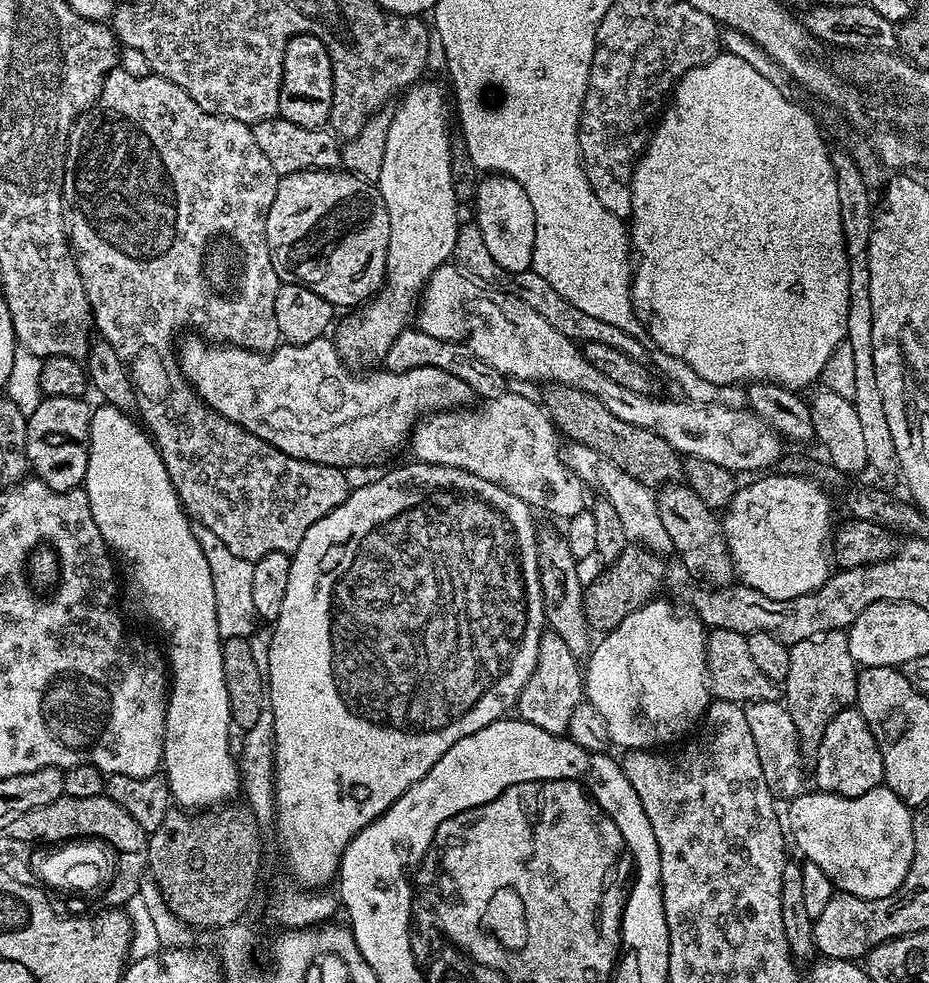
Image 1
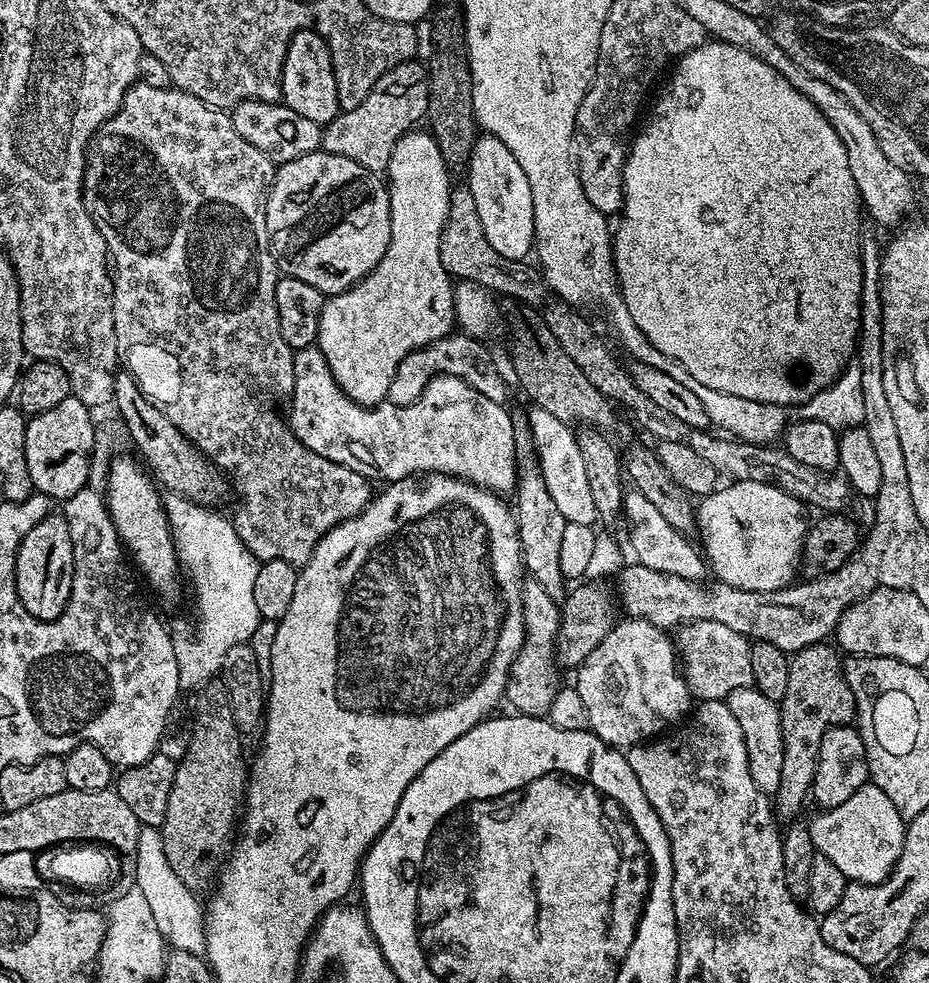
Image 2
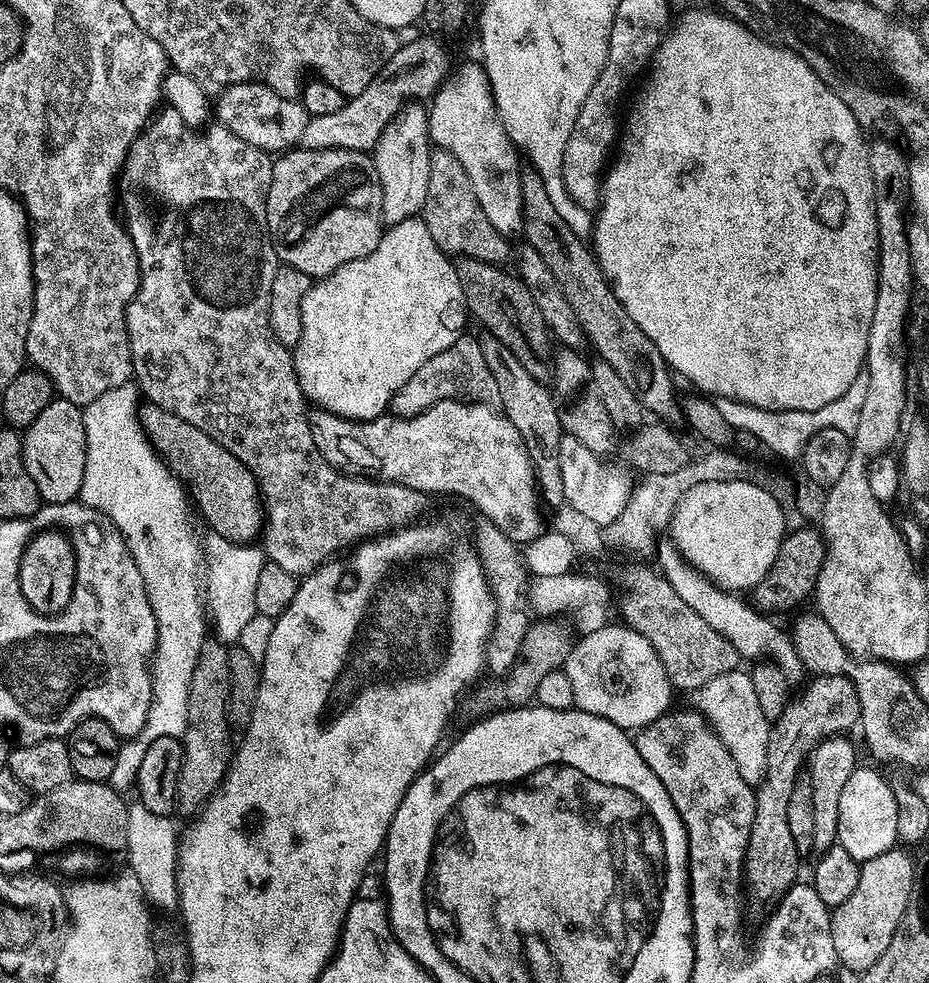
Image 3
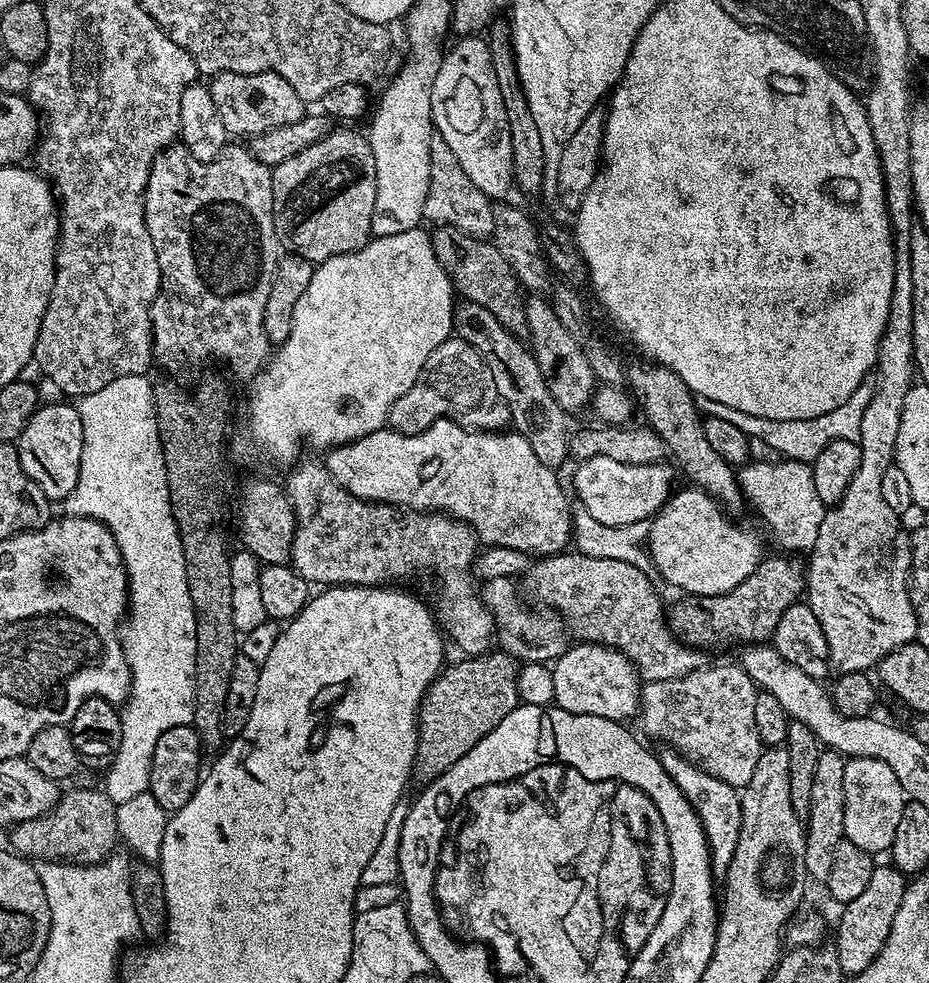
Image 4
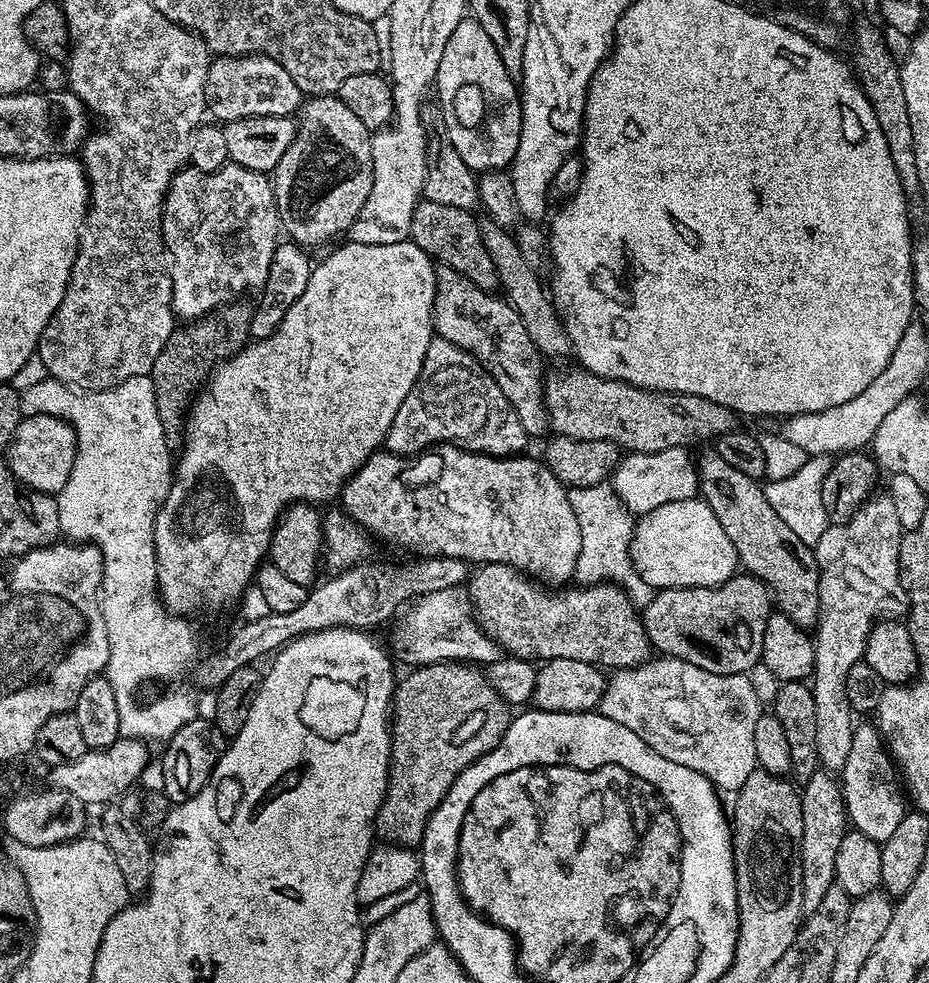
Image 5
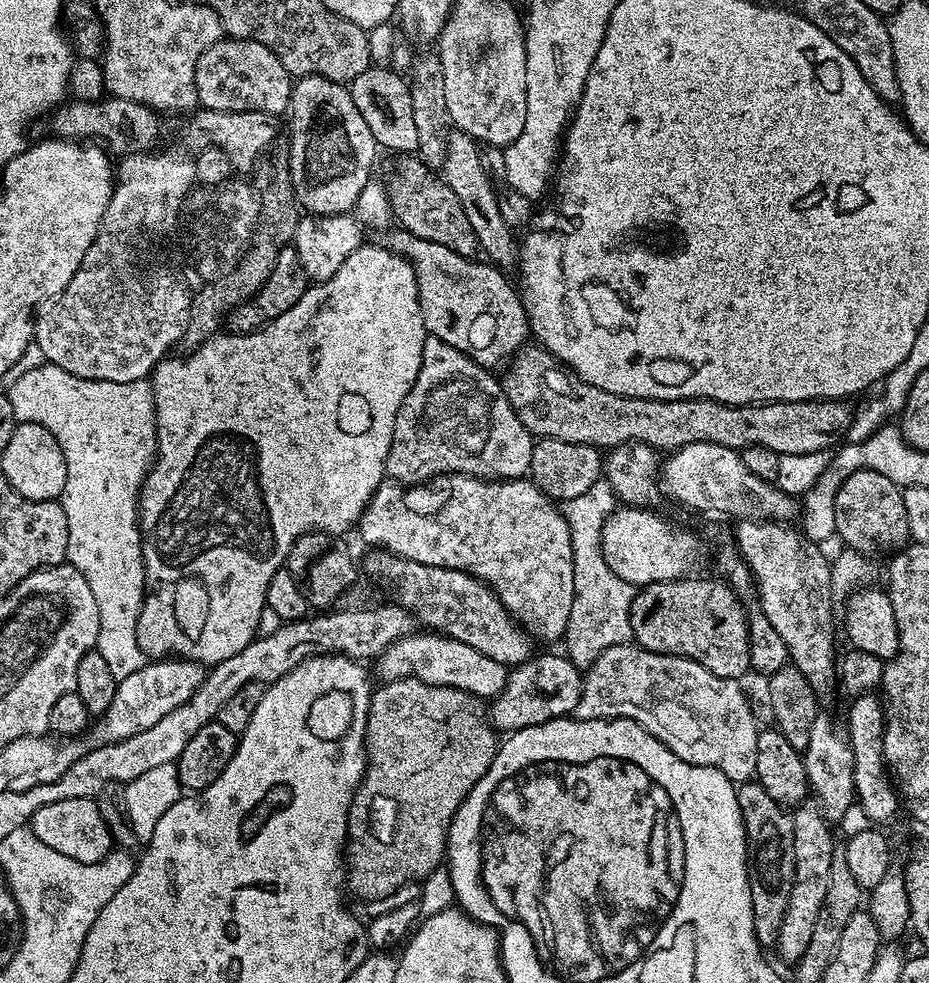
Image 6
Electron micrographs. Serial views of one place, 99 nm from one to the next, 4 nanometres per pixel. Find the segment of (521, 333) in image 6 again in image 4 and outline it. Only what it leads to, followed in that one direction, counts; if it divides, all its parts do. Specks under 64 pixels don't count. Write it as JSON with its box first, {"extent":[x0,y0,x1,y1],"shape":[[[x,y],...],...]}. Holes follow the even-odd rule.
{"extent":[454,303,570,470],"shape":[[[461,303],[454,313],[454,324],[457,337],[474,346],[486,362],[487,369],[494,377],[494,386],[511,412],[511,427],[526,438],[544,466],[550,466],[553,470],[560,469],[569,455],[570,427],[566,422],[568,414],[554,402],[530,348],[519,337],[506,330],[494,314],[476,303]]]}

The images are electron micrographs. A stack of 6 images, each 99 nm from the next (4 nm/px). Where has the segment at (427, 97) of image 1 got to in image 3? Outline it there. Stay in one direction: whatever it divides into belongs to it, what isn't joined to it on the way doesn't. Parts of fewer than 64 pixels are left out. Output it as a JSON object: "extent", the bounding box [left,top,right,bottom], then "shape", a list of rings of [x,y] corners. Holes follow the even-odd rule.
{"extent":[292,218,470,420],"shape":[[[413,218],[398,222],[385,231],[378,246],[374,246],[374,250],[366,254],[366,258],[346,262],[346,266],[338,266],[338,270],[334,270],[330,275],[317,279],[306,294],[306,298],[302,298],[302,338],[292,352],[300,389],[317,409],[332,412],[335,416],[347,420],[372,420],[375,416],[383,416],[389,411],[394,394],[398,394],[398,390],[402,390],[402,386],[406,386],[406,382],[410,382],[410,378],[418,374],[419,368],[426,366],[426,362],[430,362],[434,354],[450,350],[450,346],[454,346],[454,342],[458,342],[458,338],[465,335],[464,323],[469,323],[469,320],[470,313],[464,306],[462,282],[458,282],[455,263],[437,246],[434,238],[430,238],[430,230],[424,225],[423,219]]]}

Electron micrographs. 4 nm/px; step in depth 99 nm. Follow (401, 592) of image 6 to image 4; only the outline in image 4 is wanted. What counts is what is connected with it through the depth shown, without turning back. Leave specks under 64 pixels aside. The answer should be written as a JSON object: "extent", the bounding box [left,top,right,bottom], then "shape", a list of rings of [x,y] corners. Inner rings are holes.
{"extent":[523,550,705,681],"shape":[[[565,550],[554,556],[546,556],[529,563],[523,573],[523,591],[537,596],[541,605],[555,610],[559,619],[568,623],[567,631],[576,635],[577,641],[585,644],[605,644],[607,648],[617,648],[629,660],[641,681],[673,680],[682,678],[691,672],[697,672],[705,667],[705,653],[698,648],[692,648],[679,640],[668,629],[666,604],[660,601],[658,593],[652,589],[649,573],[643,567],[630,562],[622,562],[614,558],[590,558],[586,554],[575,550]]]}

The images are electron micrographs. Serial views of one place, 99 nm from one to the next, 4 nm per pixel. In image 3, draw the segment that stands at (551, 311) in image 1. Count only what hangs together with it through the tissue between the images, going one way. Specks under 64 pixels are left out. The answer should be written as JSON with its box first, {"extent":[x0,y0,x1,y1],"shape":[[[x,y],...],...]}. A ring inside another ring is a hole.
{"extent":[422,154,509,266],"shape":[[[433,154],[430,158],[430,190],[426,194],[422,219],[430,230],[430,238],[434,238],[449,257],[501,266],[509,263],[509,241],[486,222],[482,206],[478,206],[478,198],[474,198],[474,186],[470,186],[470,178],[466,178],[466,170],[462,170],[458,158],[447,154]]]}

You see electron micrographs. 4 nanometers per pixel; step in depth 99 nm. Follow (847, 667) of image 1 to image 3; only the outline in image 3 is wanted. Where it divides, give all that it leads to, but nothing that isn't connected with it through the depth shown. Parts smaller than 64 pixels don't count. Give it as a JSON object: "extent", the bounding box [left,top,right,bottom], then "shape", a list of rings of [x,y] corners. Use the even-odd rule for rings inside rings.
{"extent":[743,674,860,905],"shape":[[[816,674],[812,681],[809,679],[803,685],[800,693],[793,695],[788,705],[782,710],[780,717],[771,725],[768,733],[768,749],[766,750],[766,770],[764,779],[756,788],[756,809],[754,810],[754,822],[750,830],[750,842],[746,846],[746,858],[744,859],[743,887],[749,901],[757,900],[760,904],[771,905],[785,896],[797,883],[796,871],[800,868],[801,855],[794,846],[794,840],[790,838],[790,826],[786,822],[786,810],[790,803],[790,794],[796,785],[796,779],[802,774],[808,755],[813,748],[825,740],[828,736],[848,734],[860,723],[860,703],[854,686],[844,676],[825,676]]]}

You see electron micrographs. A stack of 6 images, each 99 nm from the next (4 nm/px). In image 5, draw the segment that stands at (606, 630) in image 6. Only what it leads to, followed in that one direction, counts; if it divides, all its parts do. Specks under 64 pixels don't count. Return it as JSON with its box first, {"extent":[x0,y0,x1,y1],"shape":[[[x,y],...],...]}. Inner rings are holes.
{"extent":[569,483,654,605],"shape":[[[607,483],[573,488],[569,491],[570,506],[578,518],[578,530],[582,530],[582,550],[578,550],[578,562],[574,577],[577,585],[615,584],[637,605],[649,604],[654,595],[652,587],[634,570],[630,558],[630,542],[634,517],[616,496],[616,491]]]}

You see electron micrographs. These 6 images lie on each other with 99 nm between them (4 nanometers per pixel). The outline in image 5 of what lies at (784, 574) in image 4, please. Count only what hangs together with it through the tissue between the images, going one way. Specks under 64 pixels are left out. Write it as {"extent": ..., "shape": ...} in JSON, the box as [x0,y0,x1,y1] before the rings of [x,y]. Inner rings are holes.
{"extent":[642,574,774,676],"shape":[[[737,574],[713,588],[661,588],[649,604],[643,605],[642,619],[648,641],[661,657],[684,660],[714,674],[742,676],[761,663],[762,638],[766,622],[774,615],[774,601],[767,584],[757,576]]]}

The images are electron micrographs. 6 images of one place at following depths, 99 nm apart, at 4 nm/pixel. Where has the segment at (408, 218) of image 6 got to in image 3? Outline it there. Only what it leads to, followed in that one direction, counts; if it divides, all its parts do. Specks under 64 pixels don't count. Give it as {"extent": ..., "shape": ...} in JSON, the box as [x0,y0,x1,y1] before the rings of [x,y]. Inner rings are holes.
{"extent":[455,258,554,381],"shape":[[[467,258],[457,259],[455,265],[458,282],[462,282],[464,306],[468,309],[471,319],[477,320],[485,328],[483,331],[487,335],[493,336],[506,346],[534,379],[547,381],[552,375],[554,340],[533,295],[520,277],[512,272],[508,273],[507,267]]]}

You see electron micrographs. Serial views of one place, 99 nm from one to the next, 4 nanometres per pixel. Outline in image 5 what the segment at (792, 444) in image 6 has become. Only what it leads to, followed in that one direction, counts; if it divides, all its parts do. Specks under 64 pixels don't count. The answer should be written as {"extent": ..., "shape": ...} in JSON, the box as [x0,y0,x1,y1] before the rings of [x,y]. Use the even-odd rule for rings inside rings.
{"extent":[543,366,738,453],"shape":[[[579,366],[564,368],[561,372],[549,371],[543,381],[543,392],[553,433],[575,440],[614,442],[629,453],[683,448],[691,445],[691,440],[712,442],[738,428],[737,413],[718,406],[718,402],[710,402],[710,398],[651,392],[649,388],[595,376]]]}

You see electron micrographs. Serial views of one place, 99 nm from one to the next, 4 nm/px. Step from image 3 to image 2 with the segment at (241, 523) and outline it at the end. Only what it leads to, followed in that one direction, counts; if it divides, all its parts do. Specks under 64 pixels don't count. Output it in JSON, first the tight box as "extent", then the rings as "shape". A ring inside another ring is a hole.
{"extent":[112,370,230,506],"shape":[[[127,370],[116,372],[112,378],[112,386],[114,407],[116,406],[120,411],[120,416],[124,419],[124,428],[140,451],[139,459],[143,461],[146,468],[148,463],[147,471],[161,485],[164,483],[168,492],[176,492],[187,500],[193,500],[195,504],[216,506],[214,504],[230,492],[230,484],[225,473],[221,472],[204,453],[198,451],[170,422],[170,418],[162,414],[162,410],[158,410],[151,400],[146,399],[138,382]]]}

